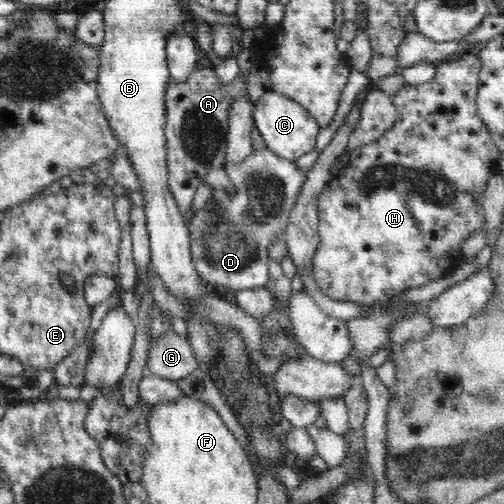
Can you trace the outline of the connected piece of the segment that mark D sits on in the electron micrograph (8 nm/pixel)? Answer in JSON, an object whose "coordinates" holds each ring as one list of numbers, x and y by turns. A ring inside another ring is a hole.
{"coordinates":[[268,148,253,150,240,164,232,164,225,170,237,189,237,196,230,198,227,211,219,213,212,203,207,202,191,220,188,229,193,265,206,284,223,284,232,291,265,286,269,277,269,246,284,234,293,204,304,186,306,173,296,167,294,161,280,158]]}

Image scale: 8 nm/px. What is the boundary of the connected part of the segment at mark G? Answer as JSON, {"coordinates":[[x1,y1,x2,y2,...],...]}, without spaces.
{"coordinates":[[173,330,165,336,160,336,149,347,149,359,145,370,154,376,176,382,186,378,197,368,200,366,196,362,189,341]]}

